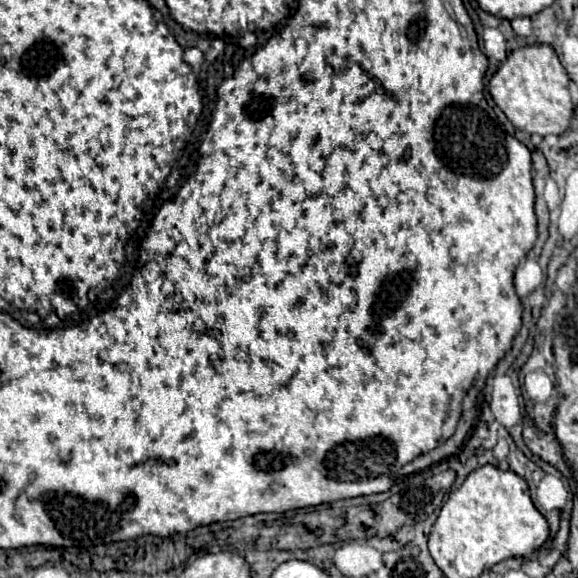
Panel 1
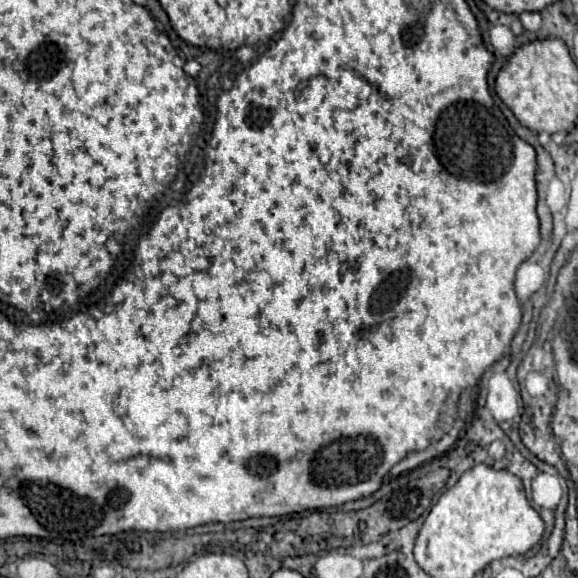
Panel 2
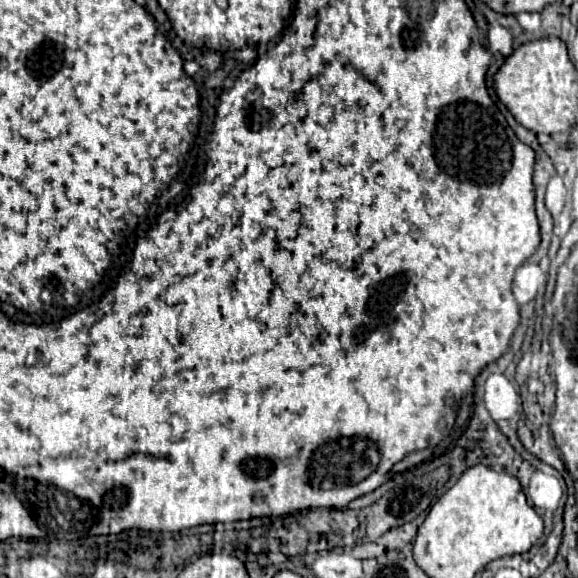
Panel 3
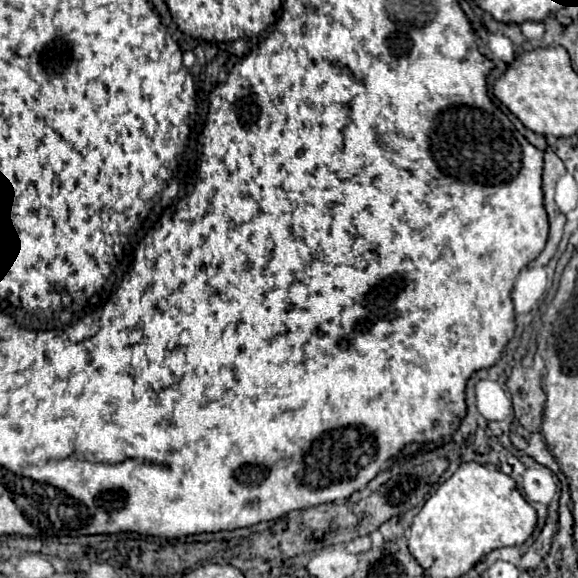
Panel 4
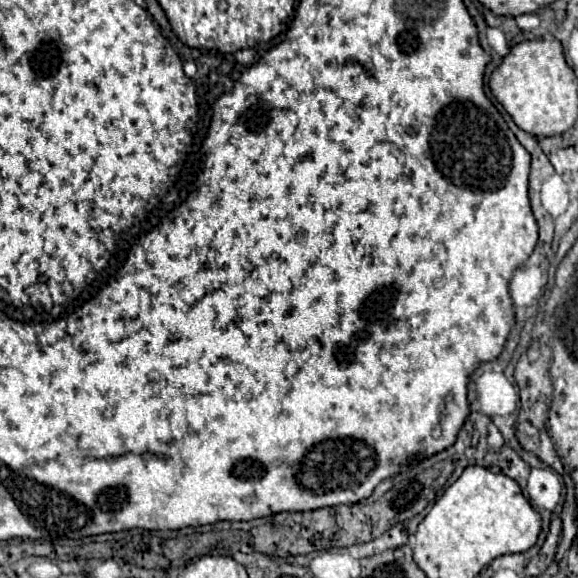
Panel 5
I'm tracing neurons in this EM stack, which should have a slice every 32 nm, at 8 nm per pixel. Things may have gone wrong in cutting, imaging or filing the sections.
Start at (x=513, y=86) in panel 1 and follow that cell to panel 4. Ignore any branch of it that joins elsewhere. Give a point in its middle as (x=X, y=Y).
(x=543, y=91)

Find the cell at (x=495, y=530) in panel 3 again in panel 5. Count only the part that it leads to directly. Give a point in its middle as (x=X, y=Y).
(x=483, y=515)

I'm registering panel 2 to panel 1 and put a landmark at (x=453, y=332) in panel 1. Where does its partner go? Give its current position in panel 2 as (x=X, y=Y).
(x=454, y=327)

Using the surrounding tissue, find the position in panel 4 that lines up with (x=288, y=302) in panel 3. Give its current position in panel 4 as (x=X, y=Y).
(x=284, y=300)

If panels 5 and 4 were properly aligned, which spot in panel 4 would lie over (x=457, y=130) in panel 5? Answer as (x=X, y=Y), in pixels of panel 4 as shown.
(x=459, y=133)

